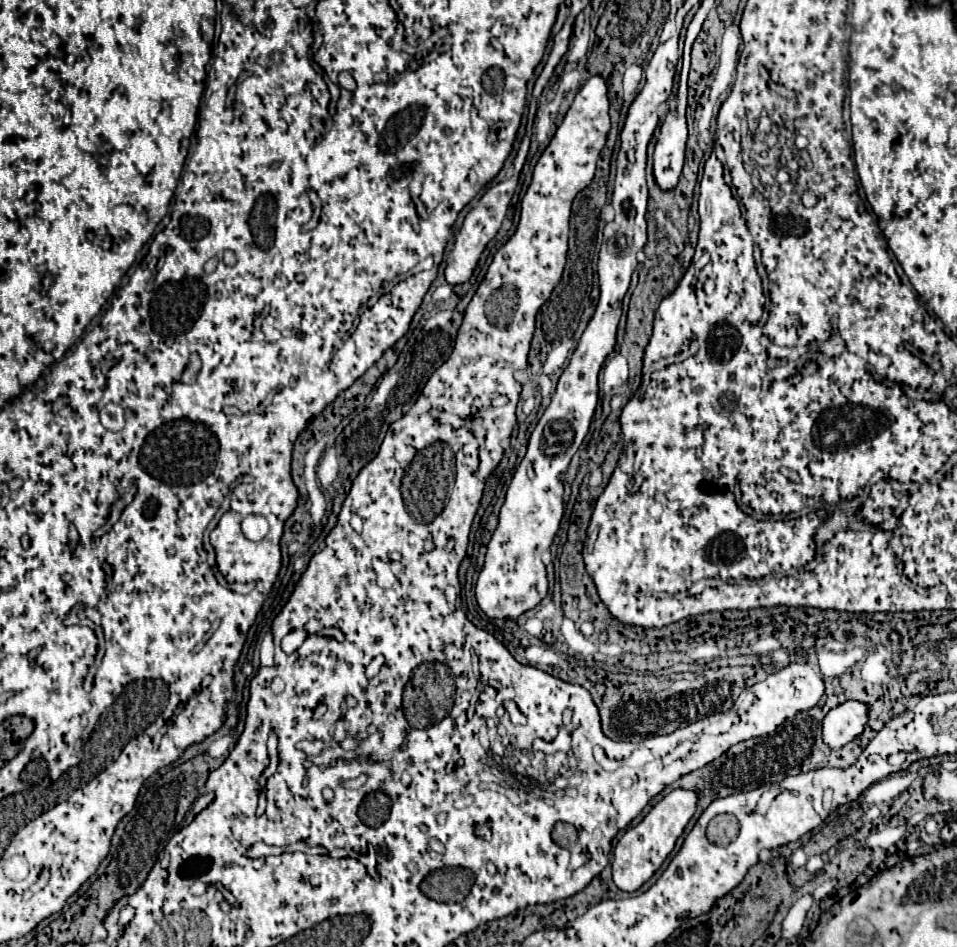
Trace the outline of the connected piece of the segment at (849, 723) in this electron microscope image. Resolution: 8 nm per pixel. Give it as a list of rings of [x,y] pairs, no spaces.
[[[845,701],[833,707],[821,721],[823,741],[831,749],[841,749],[843,745],[857,739],[869,721],[869,705],[863,701]]]

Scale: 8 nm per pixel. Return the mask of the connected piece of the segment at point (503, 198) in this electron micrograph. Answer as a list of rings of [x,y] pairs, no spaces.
[[[515,177],[493,185],[493,187],[479,199],[477,207],[473,207],[473,209],[467,213],[467,217],[465,217],[465,221],[463,221],[459,233],[455,235],[455,247],[453,247],[453,251],[449,253],[449,257],[447,257],[445,279],[447,279],[449,285],[461,285],[461,283],[467,283],[467,281],[471,279],[471,275],[473,275],[473,271],[475,271],[475,267],[477,267],[477,261],[479,261],[479,257],[481,257],[481,253],[483,253],[483,249],[485,249],[485,245],[497,235],[497,231],[499,231],[499,227],[501,227],[501,223],[503,223],[503,219],[505,219],[505,213],[507,213],[507,207],[509,207],[509,203],[511,203],[511,197],[513,197],[513,193],[515,193],[515,187],[517,187],[517,179],[515,179]]]

